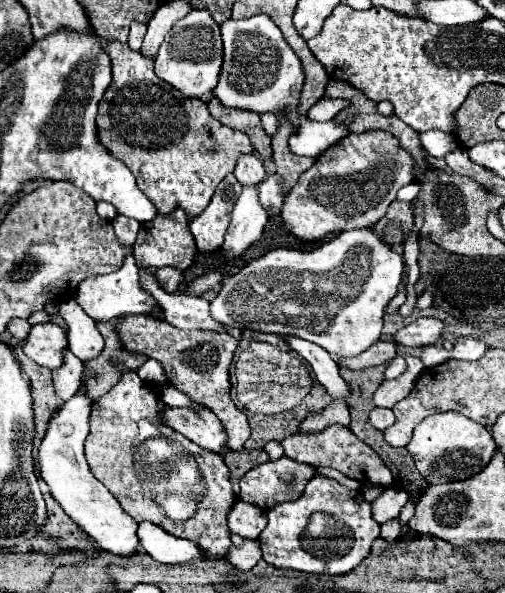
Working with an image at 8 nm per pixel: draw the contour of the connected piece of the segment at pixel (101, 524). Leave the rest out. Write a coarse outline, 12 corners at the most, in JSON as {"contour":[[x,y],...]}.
{"contour":[[92,400],[54,412],[38,454],[54,500],[116,556],[140,550],[138,522],[84,458]]}

